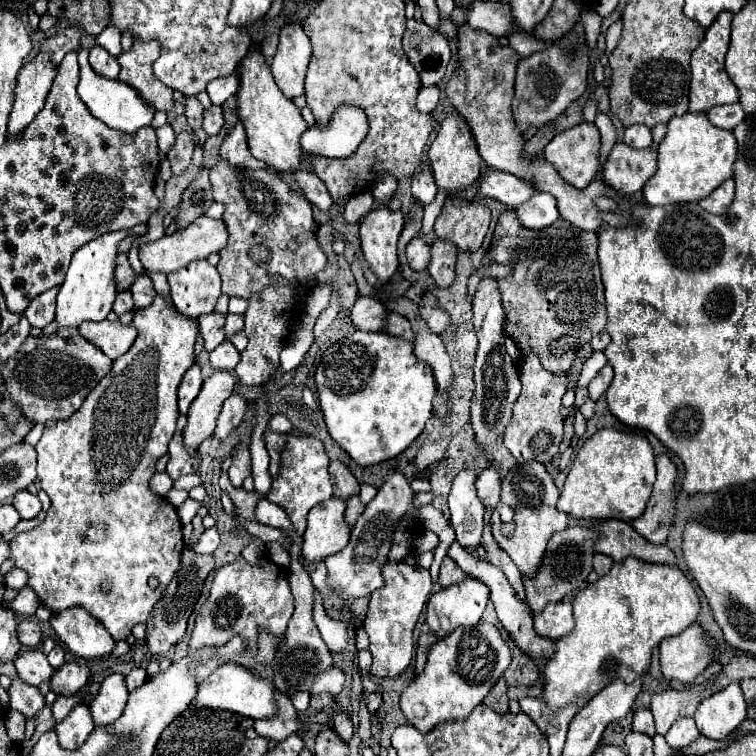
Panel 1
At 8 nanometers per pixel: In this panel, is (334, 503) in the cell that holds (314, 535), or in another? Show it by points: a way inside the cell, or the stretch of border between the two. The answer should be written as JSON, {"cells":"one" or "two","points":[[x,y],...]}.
{"cells":"one","points":[[323,533]]}

